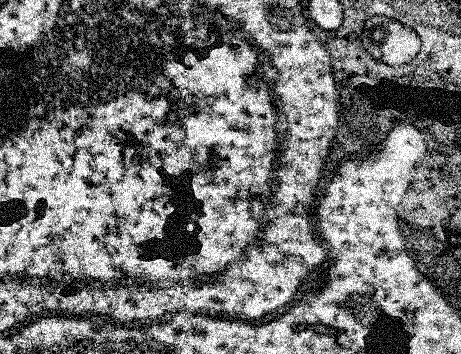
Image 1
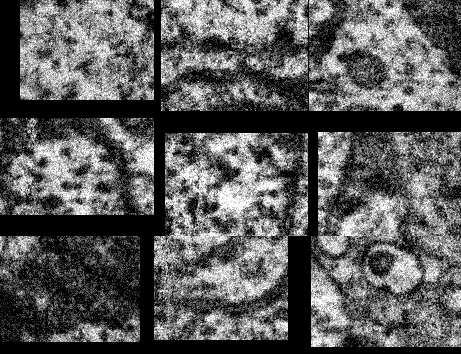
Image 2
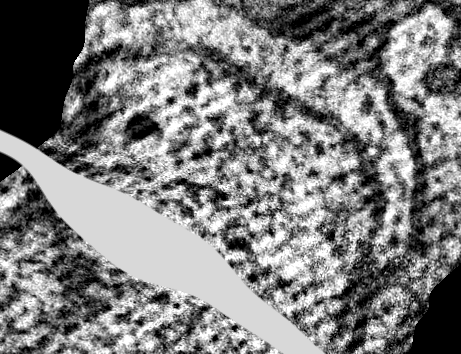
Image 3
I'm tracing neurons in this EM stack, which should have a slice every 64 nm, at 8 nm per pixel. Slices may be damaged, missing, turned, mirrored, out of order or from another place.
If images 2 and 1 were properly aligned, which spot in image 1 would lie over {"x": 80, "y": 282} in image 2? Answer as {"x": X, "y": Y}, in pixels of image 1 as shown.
{"x": 94, "y": 59}

